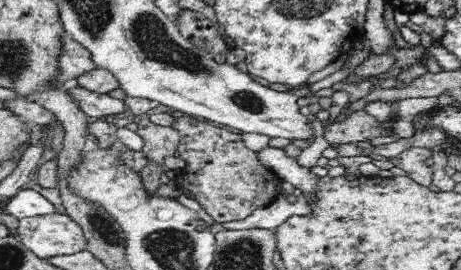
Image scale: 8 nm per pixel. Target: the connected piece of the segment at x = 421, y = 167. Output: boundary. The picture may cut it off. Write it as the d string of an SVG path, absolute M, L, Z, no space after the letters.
M412 147L406 151L399 152L394 158L390 158L390 161L393 162L394 166L405 170L412 180L428 187L432 182L433 172L424 160L430 157L430 149Z

